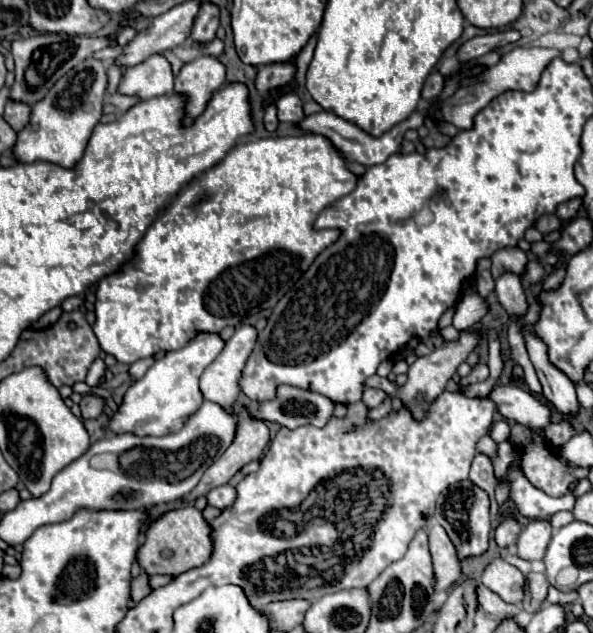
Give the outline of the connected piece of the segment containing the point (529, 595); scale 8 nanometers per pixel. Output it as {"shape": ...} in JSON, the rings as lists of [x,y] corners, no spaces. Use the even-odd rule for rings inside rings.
{"shape":[[[529,573],[525,579],[525,599],[523,599],[523,609],[527,613],[537,613],[541,605],[545,603],[547,597],[547,579],[543,573]]]}

